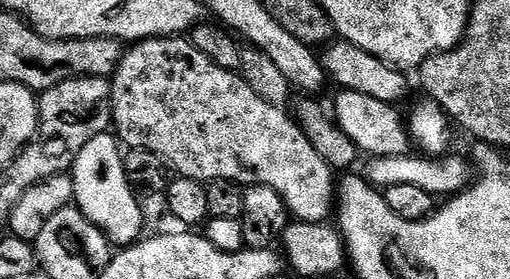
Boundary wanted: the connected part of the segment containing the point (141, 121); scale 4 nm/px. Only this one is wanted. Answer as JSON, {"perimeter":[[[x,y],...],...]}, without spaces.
{"perimeter":[[[180,36],[152,37],[146,41],[136,42],[132,47],[124,50],[119,67],[111,78],[111,84],[113,87],[113,119],[111,125],[122,146],[129,149],[151,151],[162,157],[166,166],[174,174],[189,177],[193,181],[208,183],[215,179],[227,179],[242,187],[250,185],[271,187],[271,191],[275,191],[279,195],[279,199],[283,199],[283,203],[289,209],[290,218],[298,221],[325,223],[330,220],[335,209],[334,169],[327,163],[323,163],[323,159],[315,152],[315,147],[311,147],[311,143],[307,143],[307,135],[303,135],[303,131],[297,126],[296,120],[285,109],[279,109],[271,103],[267,103],[267,99],[259,99],[259,95],[255,95],[255,91],[251,91],[251,87],[247,87],[247,83],[242,79],[240,72],[219,67],[214,61],[207,59],[207,55],[203,55],[203,51],[196,49],[192,40]]]}

